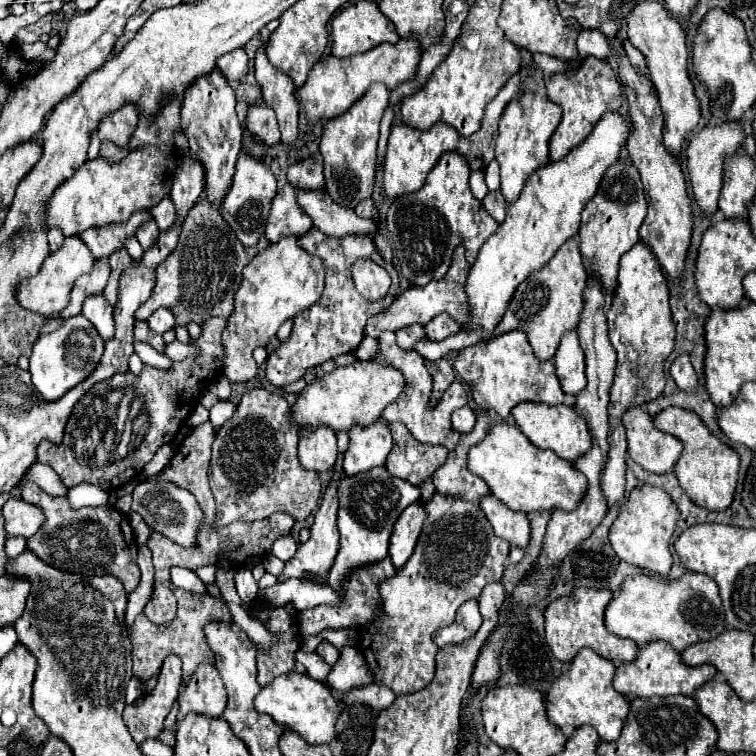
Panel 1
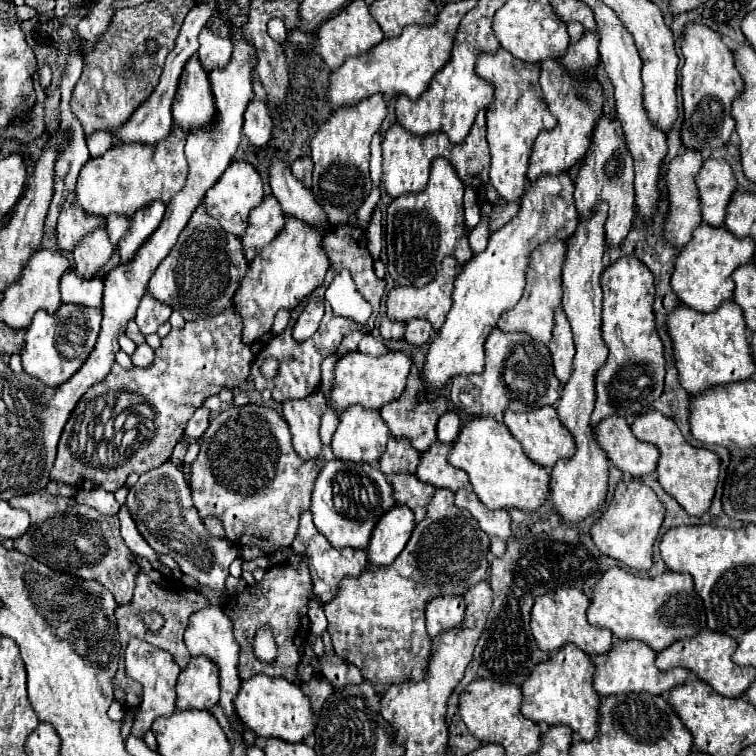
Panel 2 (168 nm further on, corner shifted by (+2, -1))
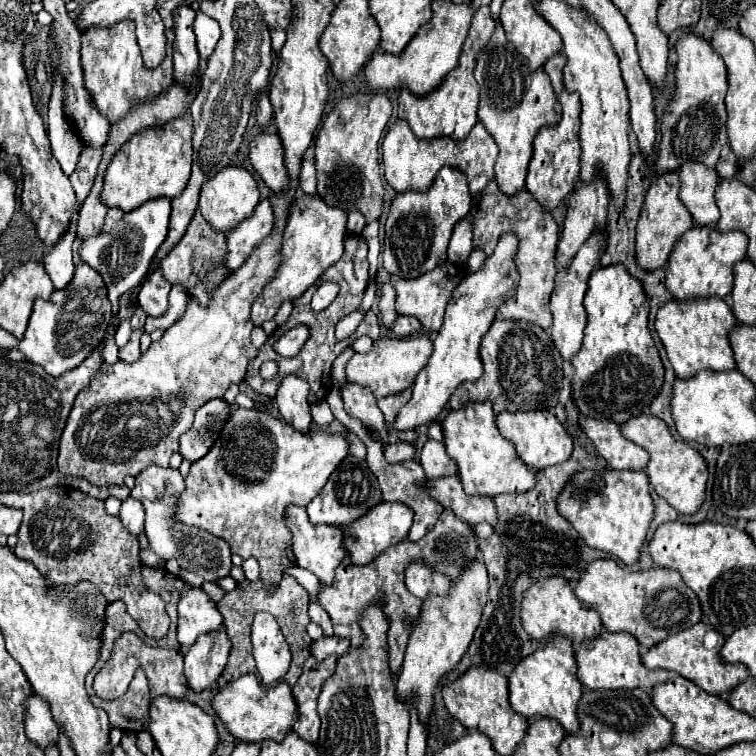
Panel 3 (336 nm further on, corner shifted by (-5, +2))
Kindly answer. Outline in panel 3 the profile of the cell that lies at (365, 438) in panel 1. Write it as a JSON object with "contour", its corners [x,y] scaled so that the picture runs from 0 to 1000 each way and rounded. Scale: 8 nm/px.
{"contour":[[[459,507],[451,525],[456,533],[456,544],[464,552],[475,554],[491,573],[496,573],[507,589],[515,589],[515,570],[509,565],[512,560],[509,560],[507,546],[499,538],[499,528],[493,525],[493,520],[483,512]]]}

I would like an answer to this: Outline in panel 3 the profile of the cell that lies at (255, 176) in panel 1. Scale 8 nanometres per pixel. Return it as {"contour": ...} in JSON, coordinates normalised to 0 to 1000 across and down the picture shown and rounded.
{"contour":[[[298,221],[282,237],[269,242],[263,279],[284,306],[300,308],[311,303],[324,287],[329,287],[337,279],[340,269],[343,269],[343,247],[337,234],[324,221]]]}

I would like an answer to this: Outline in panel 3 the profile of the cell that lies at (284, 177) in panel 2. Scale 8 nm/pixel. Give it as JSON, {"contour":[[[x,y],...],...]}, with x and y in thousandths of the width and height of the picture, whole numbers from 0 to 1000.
{"contour":[[[345,176],[332,187],[332,216],[361,255],[380,255],[385,234],[377,221],[374,189],[366,179]]]}

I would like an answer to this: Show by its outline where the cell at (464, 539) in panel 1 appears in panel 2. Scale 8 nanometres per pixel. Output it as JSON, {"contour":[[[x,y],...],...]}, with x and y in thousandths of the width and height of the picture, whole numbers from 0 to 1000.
{"contour":[[[579,646],[566,672],[561,690],[556,690],[532,733],[516,749],[484,751],[476,762],[458,762],[444,783],[439,796],[429,799],[429,815],[434,820],[434,836],[439,841],[442,862],[455,873],[468,878],[484,899],[497,910],[500,918],[508,918],[513,907],[524,902],[534,902],[537,897],[556,899],[561,897],[561,881],[566,876],[569,841],[561,828],[561,796],[571,791],[571,786],[614,786],[619,775],[627,775],[635,767],[646,767],[646,722],[648,709],[624,690],[622,680],[614,675],[603,675],[598,664],[598,648]]]}

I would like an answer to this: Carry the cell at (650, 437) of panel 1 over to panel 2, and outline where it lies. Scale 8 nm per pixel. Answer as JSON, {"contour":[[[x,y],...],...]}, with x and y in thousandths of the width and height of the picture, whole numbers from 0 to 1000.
{"contour":[[[807,550],[796,556],[786,569],[788,587],[802,598],[804,608],[825,627],[847,632],[868,619],[868,590],[847,585],[825,550]]]}

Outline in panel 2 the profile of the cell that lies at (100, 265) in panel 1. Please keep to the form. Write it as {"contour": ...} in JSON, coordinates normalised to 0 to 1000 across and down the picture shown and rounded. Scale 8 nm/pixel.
{"contour":[[[138,302],[122,304],[95,331],[95,344],[98,344],[101,360],[108,368],[122,368],[122,362],[146,344],[148,331],[151,331],[151,325],[146,323],[140,304]]]}

